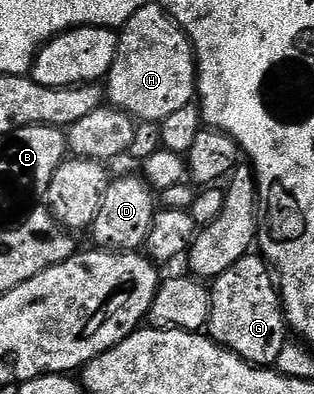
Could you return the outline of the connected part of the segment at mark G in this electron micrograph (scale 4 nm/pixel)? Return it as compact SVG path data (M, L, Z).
M257 253L243 256L227 269L227 273L212 280L211 298L207 324L209 338L253 367L272 368L276 365L291 331L285 322L285 305L270 264Z

